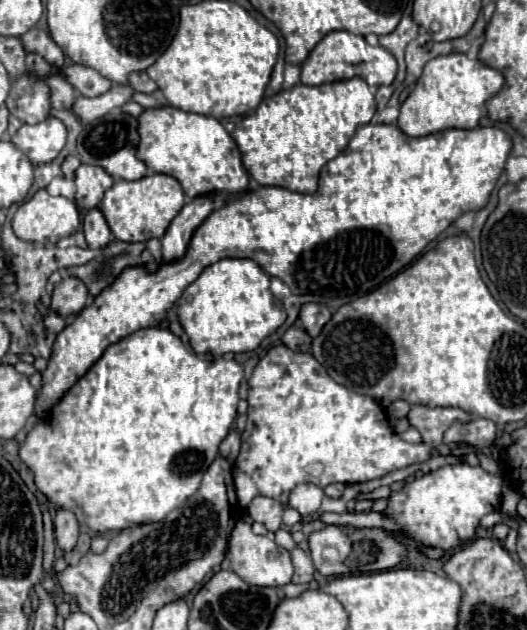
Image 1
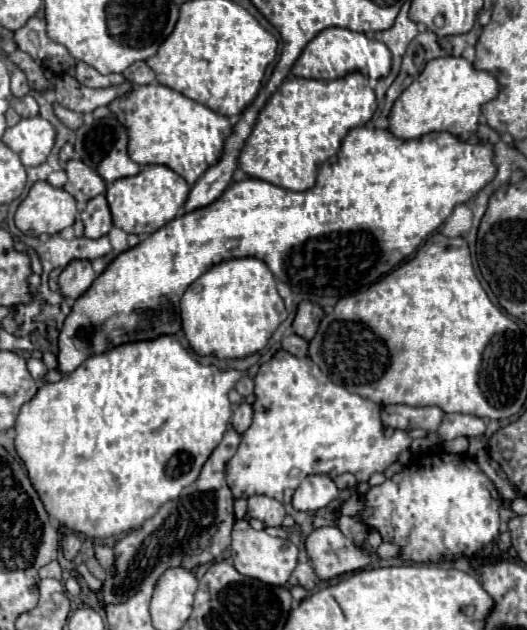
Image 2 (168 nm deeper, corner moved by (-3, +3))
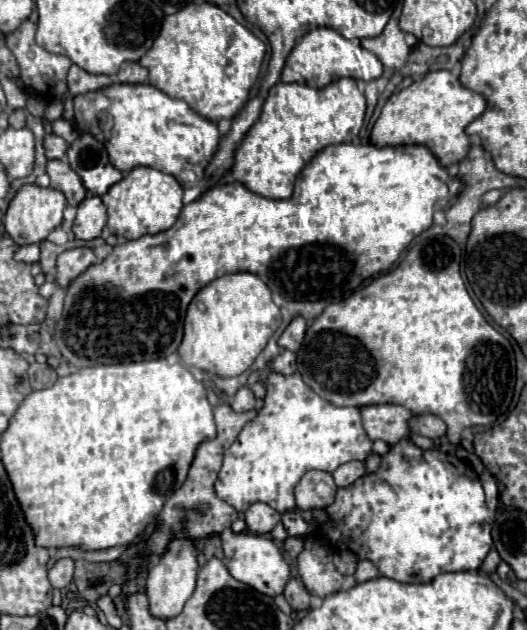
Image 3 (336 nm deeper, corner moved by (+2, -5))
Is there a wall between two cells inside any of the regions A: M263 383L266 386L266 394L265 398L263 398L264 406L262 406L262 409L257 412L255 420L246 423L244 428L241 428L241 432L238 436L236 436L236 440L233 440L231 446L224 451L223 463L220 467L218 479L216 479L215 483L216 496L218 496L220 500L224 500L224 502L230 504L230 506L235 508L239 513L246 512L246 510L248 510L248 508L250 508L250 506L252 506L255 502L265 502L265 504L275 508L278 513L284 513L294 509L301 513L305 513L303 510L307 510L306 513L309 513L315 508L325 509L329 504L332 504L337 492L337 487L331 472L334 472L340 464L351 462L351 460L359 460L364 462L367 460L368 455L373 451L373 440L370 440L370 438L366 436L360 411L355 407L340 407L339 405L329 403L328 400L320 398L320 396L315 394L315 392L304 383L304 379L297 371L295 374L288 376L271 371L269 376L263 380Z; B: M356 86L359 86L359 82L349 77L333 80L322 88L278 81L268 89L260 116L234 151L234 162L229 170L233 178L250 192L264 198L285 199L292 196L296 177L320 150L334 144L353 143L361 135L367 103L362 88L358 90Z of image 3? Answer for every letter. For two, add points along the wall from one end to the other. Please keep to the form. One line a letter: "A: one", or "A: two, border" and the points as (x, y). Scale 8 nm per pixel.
A: two, border (330, 472), (322, 469), (308, 469), (301, 476), (294, 487), (296, 509)
B: one

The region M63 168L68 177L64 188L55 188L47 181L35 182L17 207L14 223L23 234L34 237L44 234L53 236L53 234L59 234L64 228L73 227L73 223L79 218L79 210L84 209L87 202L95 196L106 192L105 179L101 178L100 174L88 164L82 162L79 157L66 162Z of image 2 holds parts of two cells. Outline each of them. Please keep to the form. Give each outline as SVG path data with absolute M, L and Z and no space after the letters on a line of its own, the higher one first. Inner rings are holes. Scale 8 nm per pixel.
M79 157L66 162L63 168L68 177L64 189L76 200L79 210L84 209L89 200L106 192L105 179Z
M38 181L28 191L14 216L14 223L23 234L34 237L44 234L53 236L59 234L64 228L73 227L73 223L79 218L76 200L64 188L55 188L47 181Z

